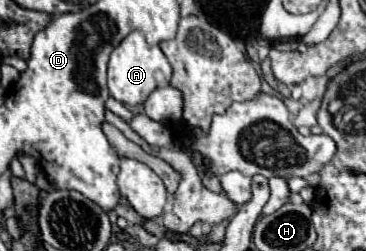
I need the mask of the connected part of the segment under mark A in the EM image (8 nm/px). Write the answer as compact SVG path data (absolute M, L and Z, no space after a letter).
M134 30L130 32L112 52L108 62L108 88L110 96L128 104L128 106L140 106L146 102L152 90L170 84L172 67L168 64L164 52L160 46L148 46L142 32Z

